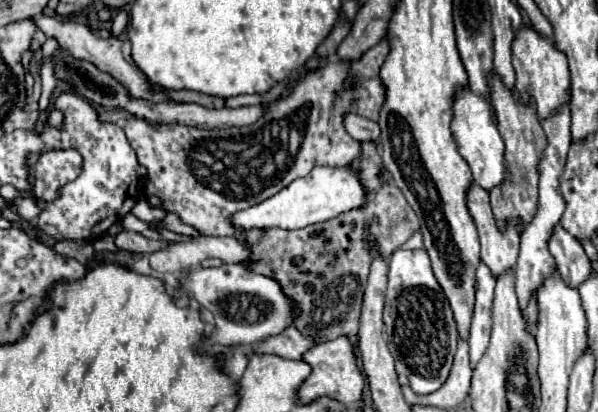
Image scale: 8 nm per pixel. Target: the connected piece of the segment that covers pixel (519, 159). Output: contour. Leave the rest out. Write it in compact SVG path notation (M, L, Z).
M496 75L492 77L490 85L492 85L492 105L498 115L498 131L506 145L504 157L510 171L510 181L490 191L492 209L496 221L500 221L500 229L508 225L516 227L516 217L520 217L520 225L528 225L528 221L536 217L536 209L538 209L538 179L540 179L538 163L540 163L540 153L544 153L544 145L548 145L548 141L544 141L544 129L536 117L534 105L524 107L522 103L516 103L510 91L500 83Z

